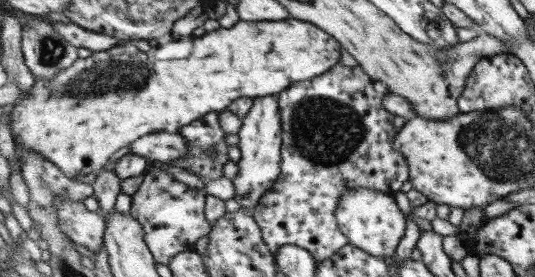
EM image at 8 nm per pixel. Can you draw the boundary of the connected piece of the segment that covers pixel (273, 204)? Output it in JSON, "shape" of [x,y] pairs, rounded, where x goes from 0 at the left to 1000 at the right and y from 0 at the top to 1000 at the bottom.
{"shape":[[[630,231],[626,245],[619,245],[611,264],[589,278],[581,292],[551,300],[544,318],[521,343],[531,437],[531,513],[523,646],[518,646],[518,661],[510,664],[510,679],[503,679],[503,690],[495,693],[495,704],[488,711],[486,736],[467,758],[469,776],[479,791],[479,805],[486,816],[493,845],[493,863],[503,899],[507,899],[512,917],[518,917],[518,906],[529,895],[531,884],[559,884],[566,892],[566,899],[579,906],[594,942],[622,928],[622,921],[636,910],[645,884],[654,881],[650,848],[645,848],[643,834],[636,827],[634,798],[628,783],[630,747],[634,747],[641,682],[686,675],[686,682],[701,682],[716,697],[736,700],[742,697],[742,690],[750,690],[750,675],[757,668],[757,653],[766,650],[763,570],[750,545],[740,538],[740,495],[746,469],[735,451],[735,426],[738,415],[718,386],[720,350],[729,339],[733,339],[733,332],[720,296],[703,292],[690,278],[690,267],[682,264],[682,253],[671,231],[660,242]]]}

